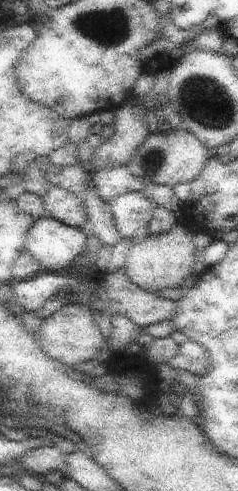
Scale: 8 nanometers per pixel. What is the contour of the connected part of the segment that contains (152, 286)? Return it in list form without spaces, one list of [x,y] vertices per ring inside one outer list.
[[[180,221],[168,233],[151,235],[141,241],[133,241],[128,252],[125,270],[127,276],[142,289],[157,292],[167,288],[180,288],[187,276],[192,274],[193,265],[197,261],[194,234]]]

